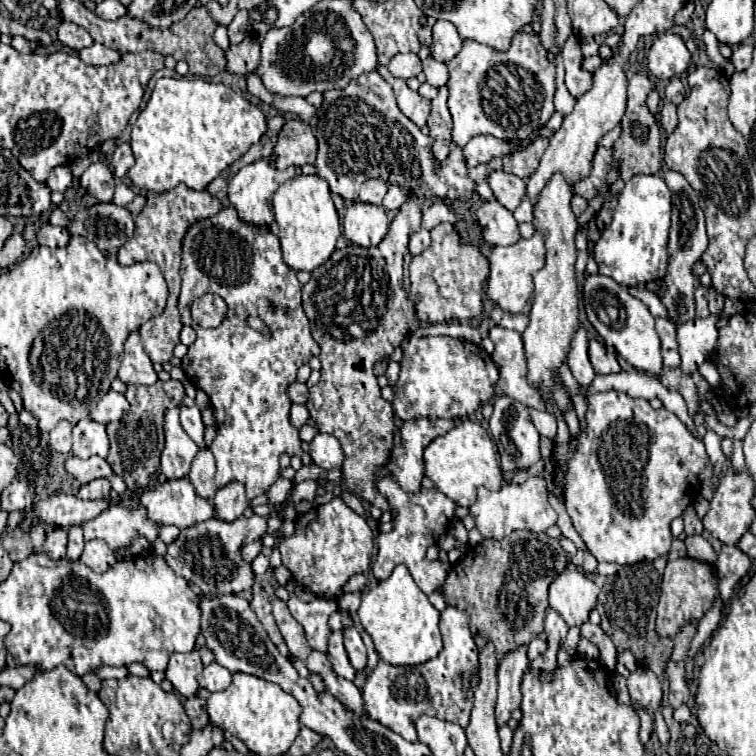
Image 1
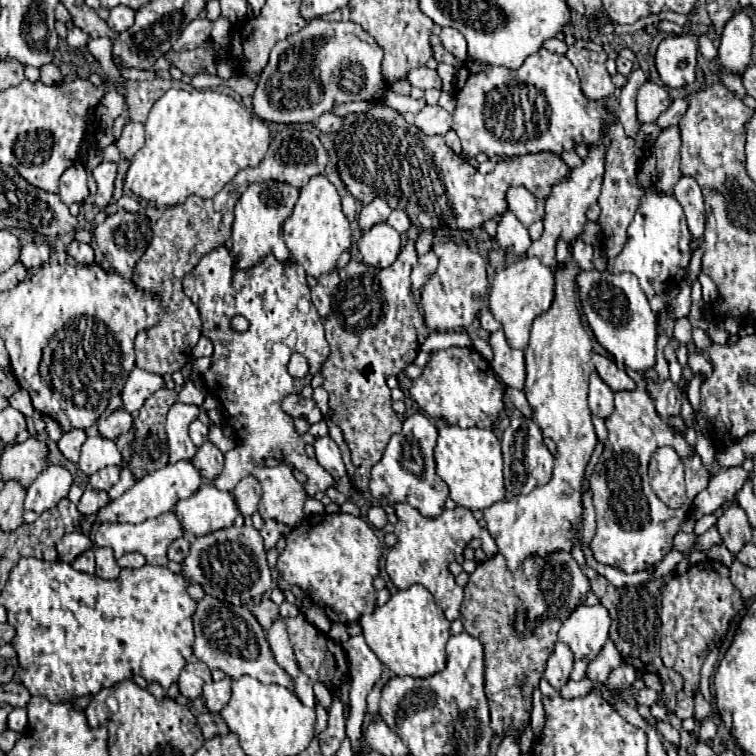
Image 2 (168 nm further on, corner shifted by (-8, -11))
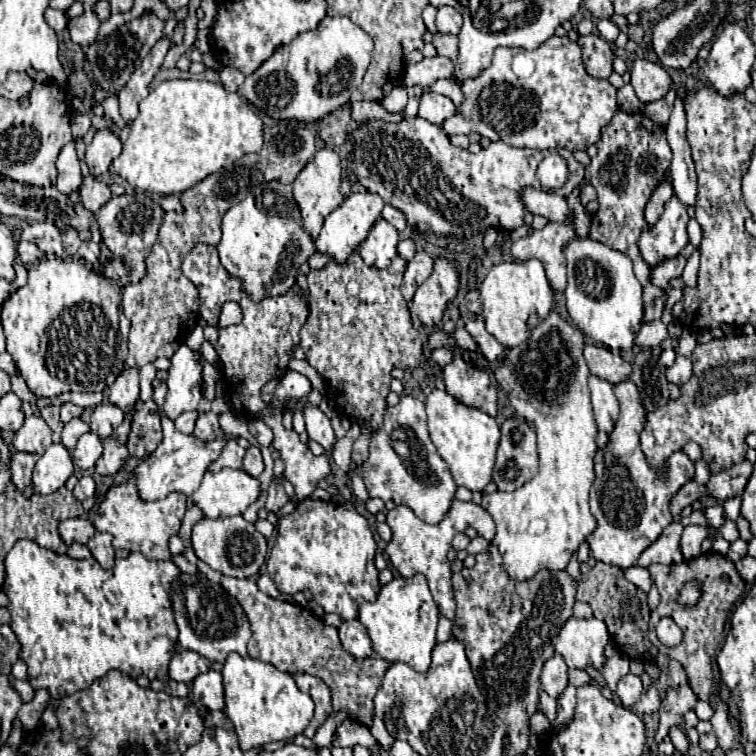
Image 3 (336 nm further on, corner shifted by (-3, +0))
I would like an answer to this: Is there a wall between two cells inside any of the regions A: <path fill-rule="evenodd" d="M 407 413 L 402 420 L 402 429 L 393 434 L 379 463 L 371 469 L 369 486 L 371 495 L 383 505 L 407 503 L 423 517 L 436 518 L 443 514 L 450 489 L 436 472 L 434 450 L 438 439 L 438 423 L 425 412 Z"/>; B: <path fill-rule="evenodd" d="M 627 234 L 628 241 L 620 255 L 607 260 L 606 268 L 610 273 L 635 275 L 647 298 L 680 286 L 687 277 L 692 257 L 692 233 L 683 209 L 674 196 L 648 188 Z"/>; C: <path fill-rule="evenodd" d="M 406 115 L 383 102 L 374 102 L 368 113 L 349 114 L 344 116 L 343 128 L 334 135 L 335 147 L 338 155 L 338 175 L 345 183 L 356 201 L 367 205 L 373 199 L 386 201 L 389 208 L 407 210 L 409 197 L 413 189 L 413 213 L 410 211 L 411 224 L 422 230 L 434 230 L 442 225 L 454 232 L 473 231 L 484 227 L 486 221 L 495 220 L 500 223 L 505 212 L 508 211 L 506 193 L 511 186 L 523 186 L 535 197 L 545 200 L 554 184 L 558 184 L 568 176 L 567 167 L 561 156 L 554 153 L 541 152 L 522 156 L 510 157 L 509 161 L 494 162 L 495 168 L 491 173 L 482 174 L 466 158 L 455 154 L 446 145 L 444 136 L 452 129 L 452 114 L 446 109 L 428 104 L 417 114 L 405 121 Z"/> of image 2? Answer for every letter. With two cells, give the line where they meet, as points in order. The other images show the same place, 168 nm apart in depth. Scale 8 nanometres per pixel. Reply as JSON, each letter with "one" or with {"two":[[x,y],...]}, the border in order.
{"A":"one","B":"one","C":{"two":[[410,120],[427,135],[441,134],[443,136]]}}

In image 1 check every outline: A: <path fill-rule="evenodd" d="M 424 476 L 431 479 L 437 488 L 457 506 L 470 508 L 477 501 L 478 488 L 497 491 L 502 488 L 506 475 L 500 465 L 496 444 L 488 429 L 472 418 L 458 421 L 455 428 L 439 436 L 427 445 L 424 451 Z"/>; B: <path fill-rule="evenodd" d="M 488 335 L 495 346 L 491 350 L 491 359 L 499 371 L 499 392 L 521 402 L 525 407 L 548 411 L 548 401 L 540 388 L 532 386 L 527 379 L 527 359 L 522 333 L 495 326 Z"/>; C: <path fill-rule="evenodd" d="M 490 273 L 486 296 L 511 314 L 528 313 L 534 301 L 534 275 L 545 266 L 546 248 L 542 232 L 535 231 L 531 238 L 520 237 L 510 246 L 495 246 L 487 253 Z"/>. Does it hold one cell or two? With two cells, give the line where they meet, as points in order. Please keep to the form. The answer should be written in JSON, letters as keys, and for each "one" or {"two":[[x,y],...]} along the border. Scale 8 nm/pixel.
{"A":"one","B":"one","C":"one"}

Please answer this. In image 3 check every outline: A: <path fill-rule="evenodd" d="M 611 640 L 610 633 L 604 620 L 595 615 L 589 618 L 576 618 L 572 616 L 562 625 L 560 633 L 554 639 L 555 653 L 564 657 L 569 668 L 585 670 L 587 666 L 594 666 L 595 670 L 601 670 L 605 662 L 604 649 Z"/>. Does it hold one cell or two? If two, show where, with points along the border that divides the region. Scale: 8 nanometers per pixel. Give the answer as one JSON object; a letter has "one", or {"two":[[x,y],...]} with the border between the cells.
{"A":"one"}

